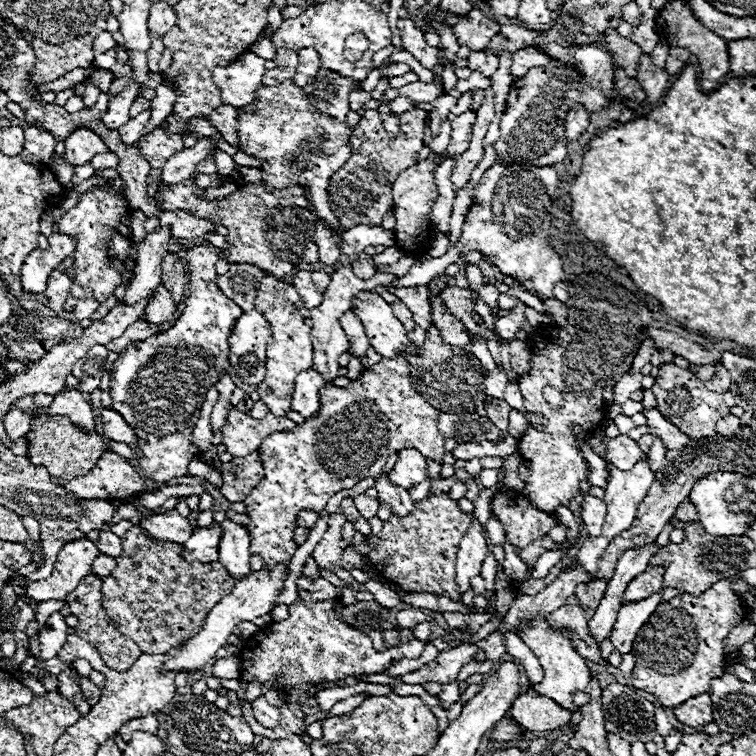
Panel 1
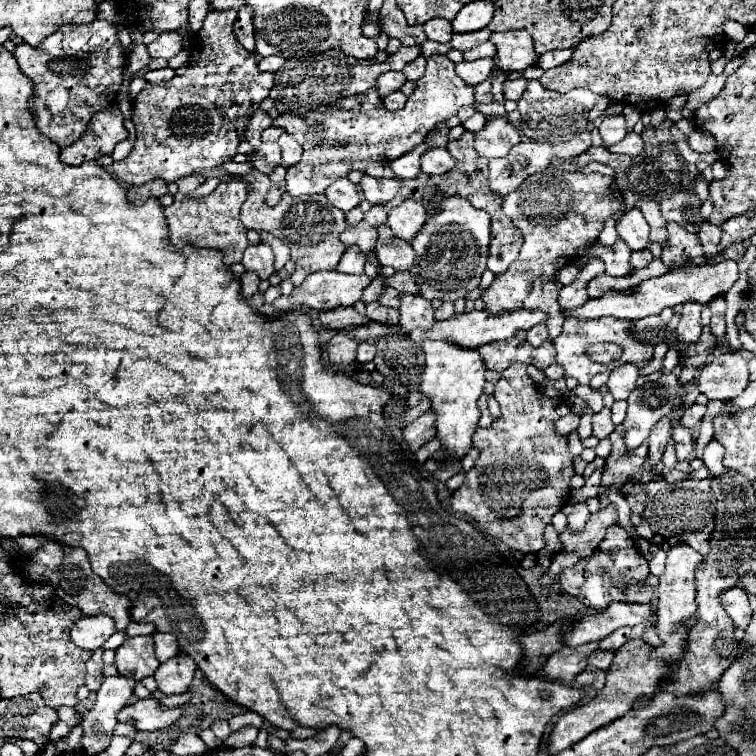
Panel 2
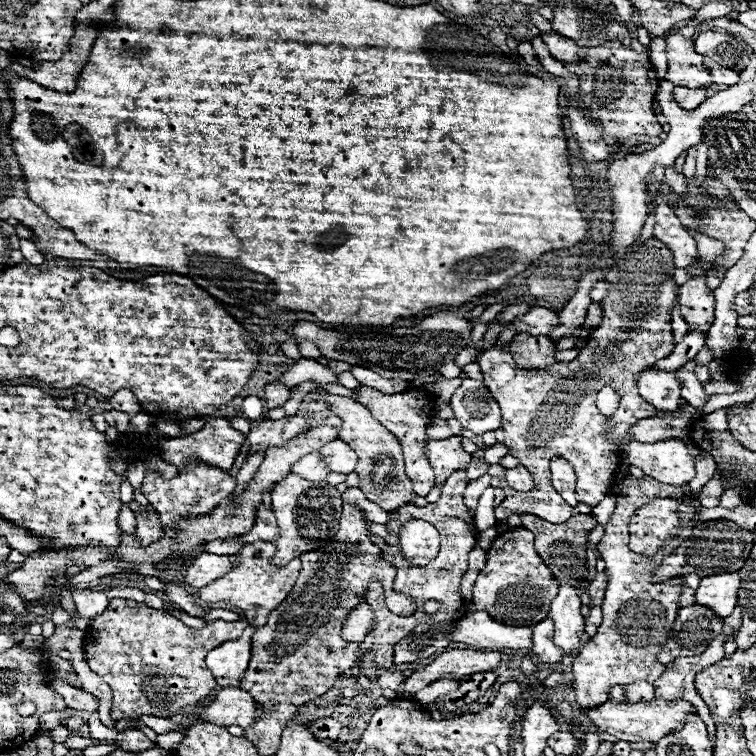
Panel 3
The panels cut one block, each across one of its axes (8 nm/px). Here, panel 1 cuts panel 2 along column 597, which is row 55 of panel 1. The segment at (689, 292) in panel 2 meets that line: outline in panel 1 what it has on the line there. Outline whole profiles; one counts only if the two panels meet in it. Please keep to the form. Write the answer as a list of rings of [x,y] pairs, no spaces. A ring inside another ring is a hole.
[[[302,48],[296,51],[298,55],[298,68],[294,74],[294,82],[298,86],[306,86],[306,82],[316,76],[316,72],[320,70],[320,60],[318,60],[318,52],[314,48]]]

